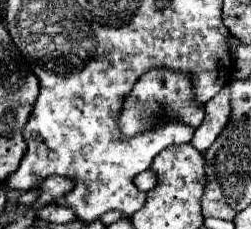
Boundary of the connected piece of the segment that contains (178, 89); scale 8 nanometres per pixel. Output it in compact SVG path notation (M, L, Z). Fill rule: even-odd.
M152 68L150 72L146 72L138 80L138 84L130 92L130 96L124 100L120 128L130 138L130 136L136 136L140 132L150 130L160 116L176 116L182 122L190 124L192 128L198 128L202 124L204 106L200 106L194 98L194 92L190 86L190 76L178 74L178 72L172 72L166 68Z

